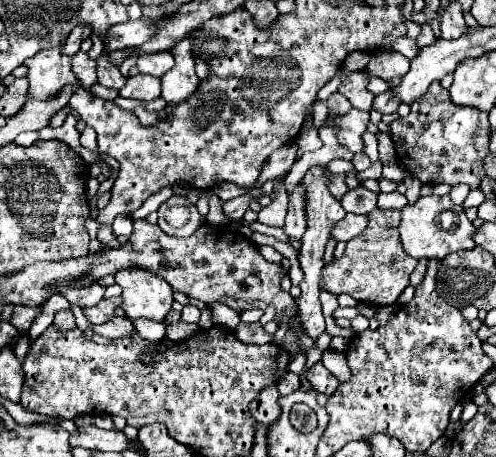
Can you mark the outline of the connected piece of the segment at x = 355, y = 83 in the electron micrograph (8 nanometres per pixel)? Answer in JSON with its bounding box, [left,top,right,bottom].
[339,72,373,110]

